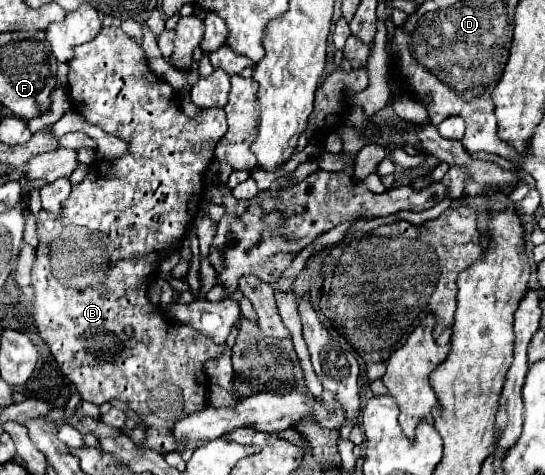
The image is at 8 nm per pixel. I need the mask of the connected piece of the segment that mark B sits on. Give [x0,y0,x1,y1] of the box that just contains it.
[32,27,226,455]

